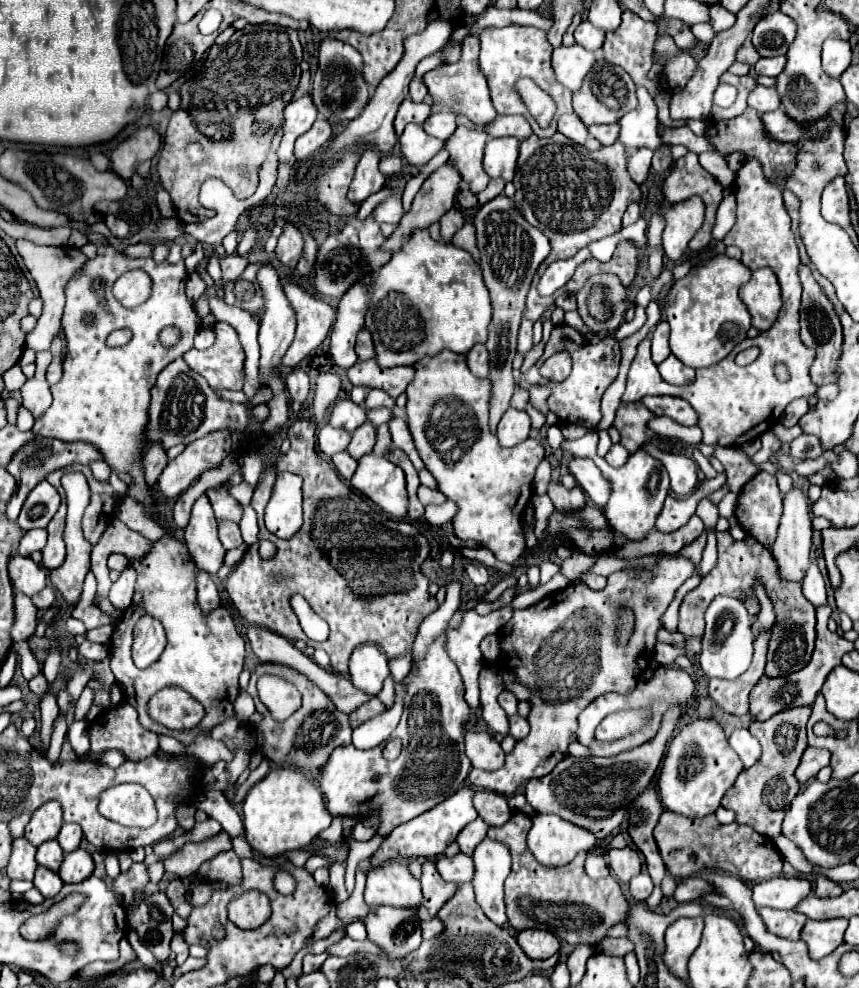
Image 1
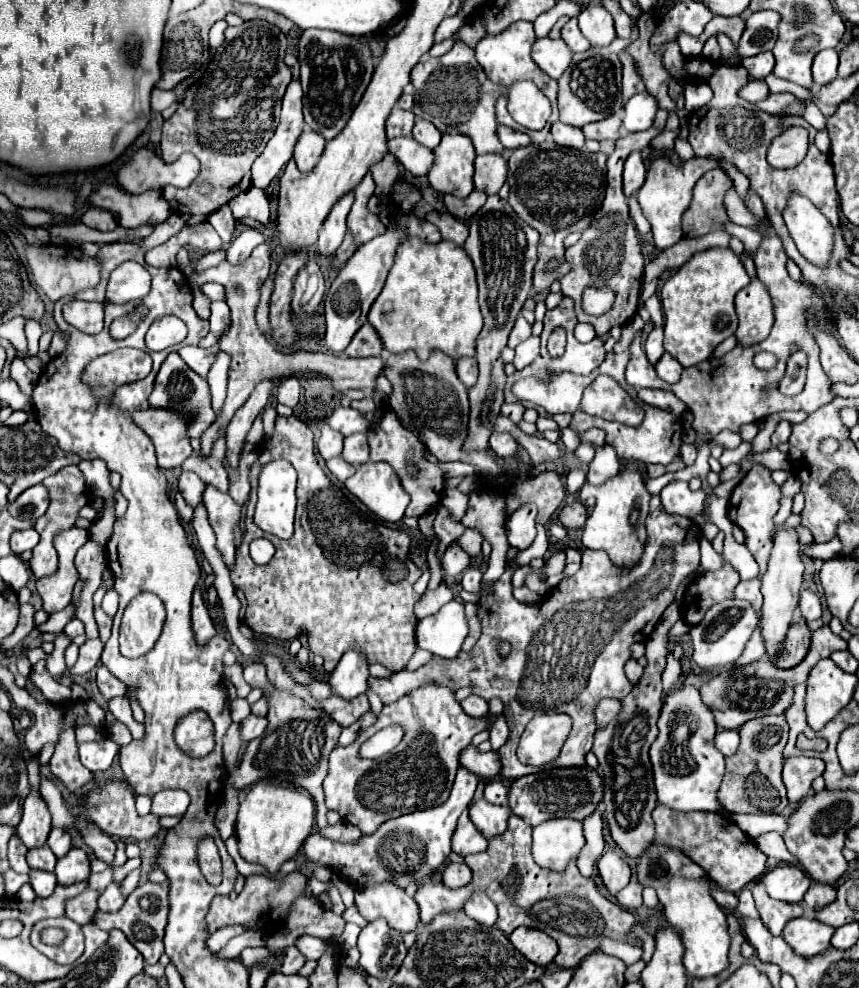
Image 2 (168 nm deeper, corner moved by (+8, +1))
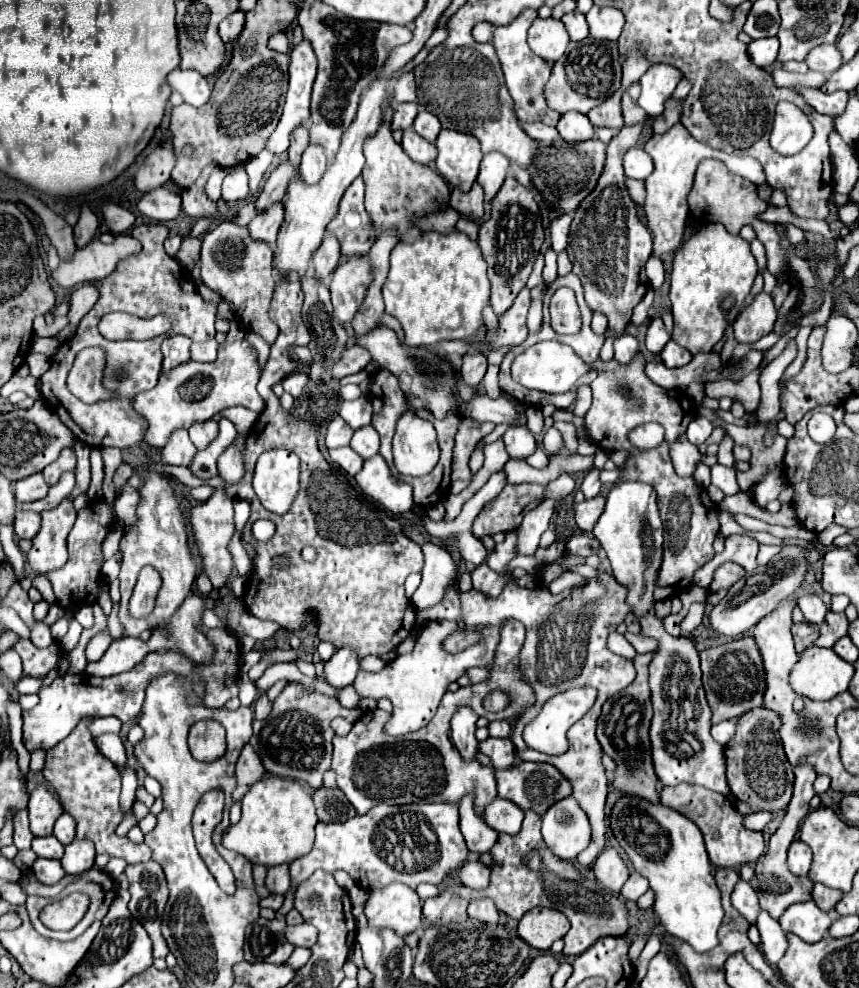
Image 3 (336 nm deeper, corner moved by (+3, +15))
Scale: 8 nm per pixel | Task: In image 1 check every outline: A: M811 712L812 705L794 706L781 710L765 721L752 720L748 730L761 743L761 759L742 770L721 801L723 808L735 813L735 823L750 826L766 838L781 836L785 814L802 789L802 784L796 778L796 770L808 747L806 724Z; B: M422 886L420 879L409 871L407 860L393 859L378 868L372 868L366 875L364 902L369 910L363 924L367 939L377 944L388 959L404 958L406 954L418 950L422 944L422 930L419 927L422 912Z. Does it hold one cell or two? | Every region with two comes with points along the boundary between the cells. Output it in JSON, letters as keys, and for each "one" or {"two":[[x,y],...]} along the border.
{"A":"one","B":{"two":[[420,906],[402,907],[382,904],[369,907]]}}

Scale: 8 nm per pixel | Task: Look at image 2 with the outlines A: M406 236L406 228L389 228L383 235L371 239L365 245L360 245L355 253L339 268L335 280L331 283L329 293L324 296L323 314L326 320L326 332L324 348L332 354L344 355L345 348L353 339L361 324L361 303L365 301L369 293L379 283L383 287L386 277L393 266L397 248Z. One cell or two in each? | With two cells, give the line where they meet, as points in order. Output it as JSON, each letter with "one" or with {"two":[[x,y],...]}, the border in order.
{"A":"one"}

